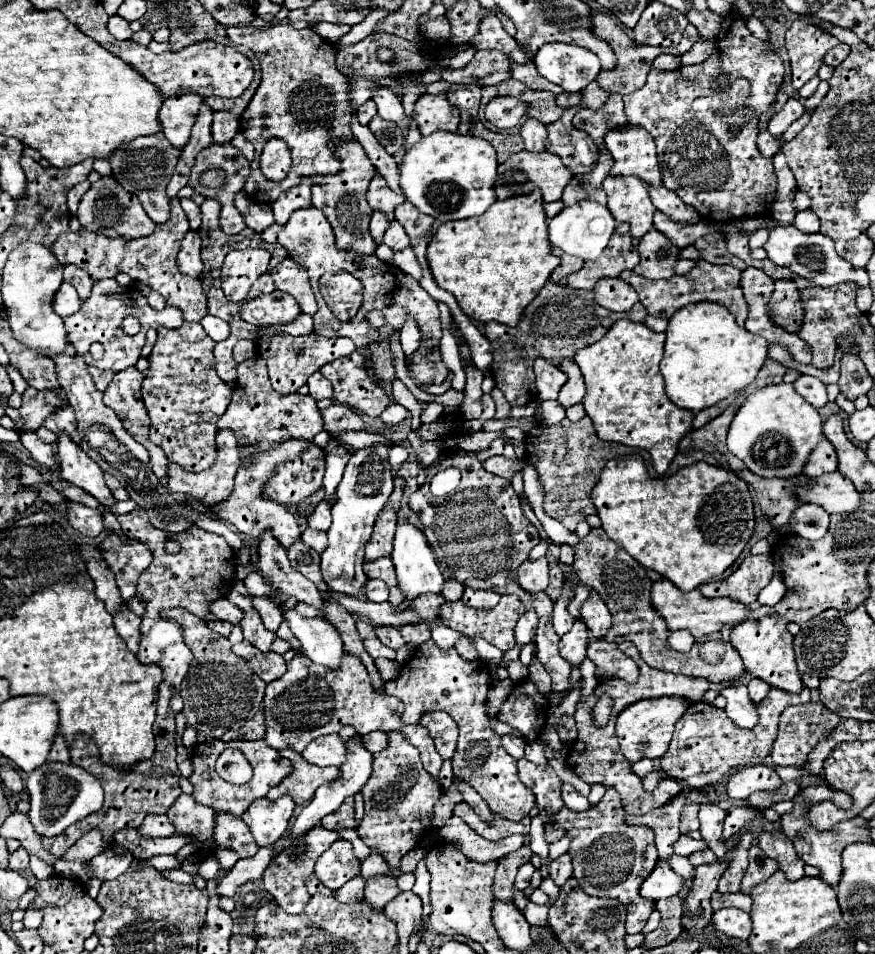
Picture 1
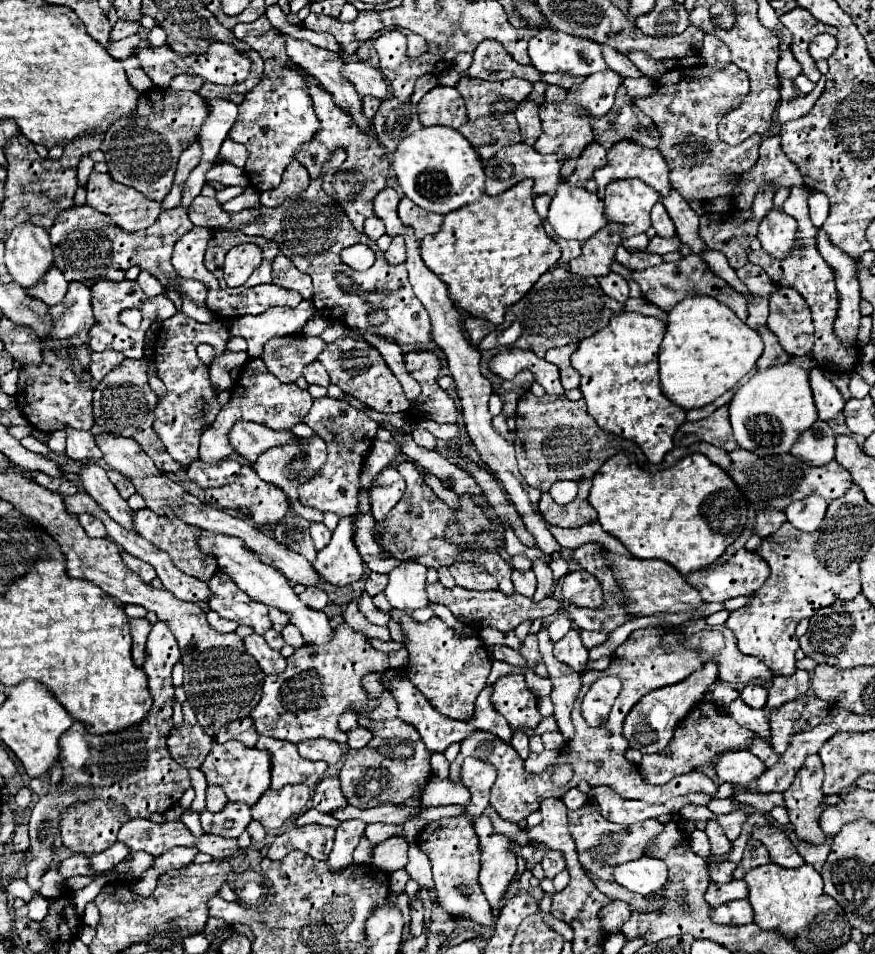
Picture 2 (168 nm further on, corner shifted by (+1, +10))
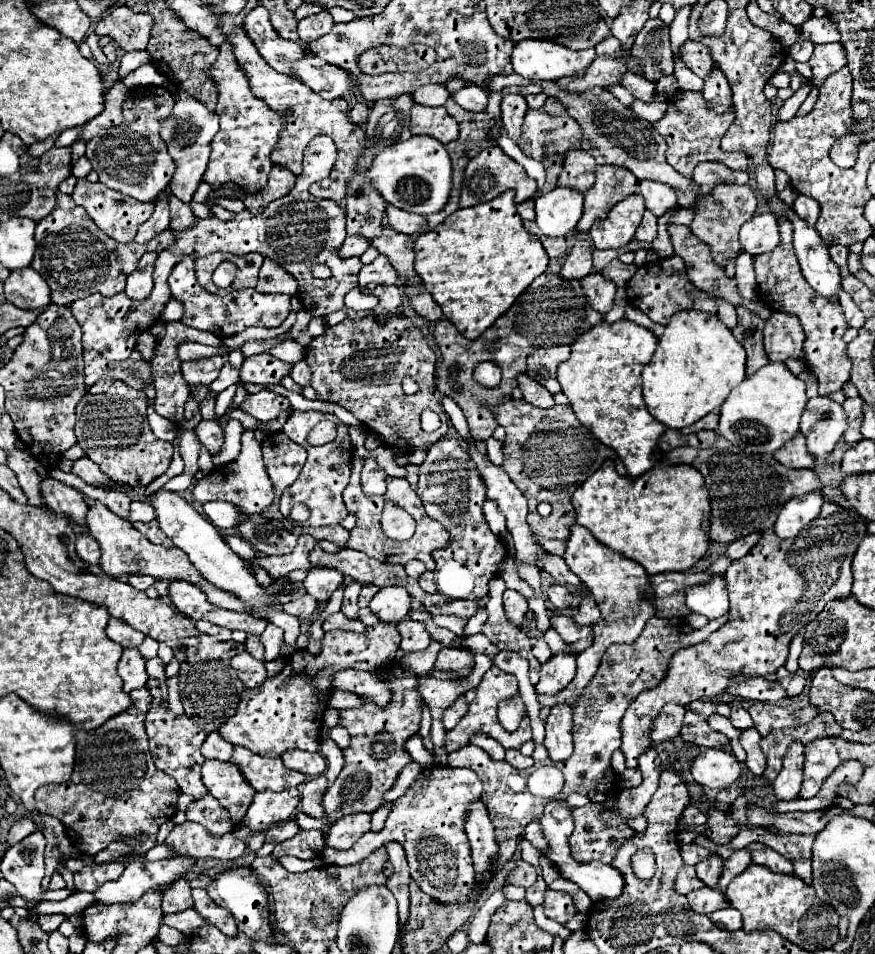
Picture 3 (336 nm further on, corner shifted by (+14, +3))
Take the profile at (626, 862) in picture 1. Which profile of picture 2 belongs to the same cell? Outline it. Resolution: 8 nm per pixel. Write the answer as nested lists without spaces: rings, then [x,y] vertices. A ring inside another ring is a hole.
[[[591,800],[578,810],[568,812],[568,826],[570,826],[570,834],[576,842],[576,850],[578,850],[584,872],[594,874],[602,880],[610,880],[610,882],[614,882],[612,872],[616,866],[642,858],[646,852],[646,846],[664,830],[664,824],[658,820],[646,820],[646,822],[642,822],[642,826],[622,828],[622,826],[606,820],[600,812],[599,805]]]

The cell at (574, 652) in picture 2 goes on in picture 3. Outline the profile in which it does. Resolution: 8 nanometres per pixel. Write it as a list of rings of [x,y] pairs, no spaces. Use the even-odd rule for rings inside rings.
[[[567,653],[553,655],[549,663],[541,665],[539,675],[541,679],[535,685],[535,693],[537,695],[557,695],[575,677],[575,655],[567,655]]]

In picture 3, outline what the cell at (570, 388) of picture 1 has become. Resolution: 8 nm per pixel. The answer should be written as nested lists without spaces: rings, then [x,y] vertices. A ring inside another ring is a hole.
[[[567,345],[533,351],[527,357],[527,375],[533,381],[541,383],[549,393],[559,393],[561,385],[557,381],[557,365],[565,359],[569,359],[569,347]]]

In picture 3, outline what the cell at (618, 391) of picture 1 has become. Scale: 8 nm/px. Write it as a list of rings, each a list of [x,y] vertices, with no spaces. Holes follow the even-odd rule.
[[[629,319],[617,323],[599,321],[585,335],[579,335],[571,345],[571,357],[557,369],[557,379],[577,419],[603,445],[617,451],[631,477],[643,475],[653,467],[653,453],[667,429],[649,415],[641,395],[641,371],[655,353],[655,347],[657,337]]]

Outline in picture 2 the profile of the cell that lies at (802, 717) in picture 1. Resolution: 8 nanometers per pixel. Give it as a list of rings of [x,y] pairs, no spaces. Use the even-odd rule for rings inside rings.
[[[800,696],[798,700],[792,700],[790,704],[782,704],[782,708],[770,712],[772,748],[778,754],[784,754],[794,734],[818,726],[826,718],[828,710],[830,704],[826,704],[818,696]]]

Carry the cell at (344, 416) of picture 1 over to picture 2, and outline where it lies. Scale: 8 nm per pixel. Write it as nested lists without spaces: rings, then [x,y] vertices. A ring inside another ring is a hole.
[[[328,396],[314,400],[304,422],[328,444],[328,462],[322,466],[322,470],[312,480],[300,486],[298,490],[300,502],[306,506],[314,506],[320,512],[330,510],[338,516],[350,516],[350,512],[354,512],[358,504],[356,500],[358,488],[360,488],[358,472],[372,446],[378,424],[370,420],[366,414],[352,408],[350,404],[336,400],[336,398],[328,398]]]

